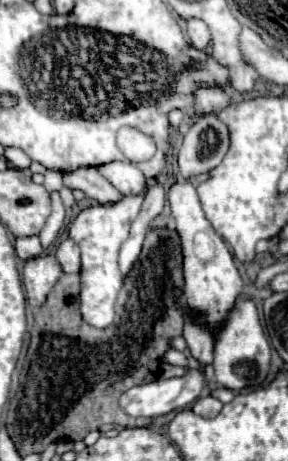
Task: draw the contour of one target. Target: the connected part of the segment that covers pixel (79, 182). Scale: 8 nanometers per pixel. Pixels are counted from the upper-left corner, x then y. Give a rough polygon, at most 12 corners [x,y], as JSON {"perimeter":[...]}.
{"perimeter":[[92,166],[62,174],[64,186],[100,204],[122,194]]}

